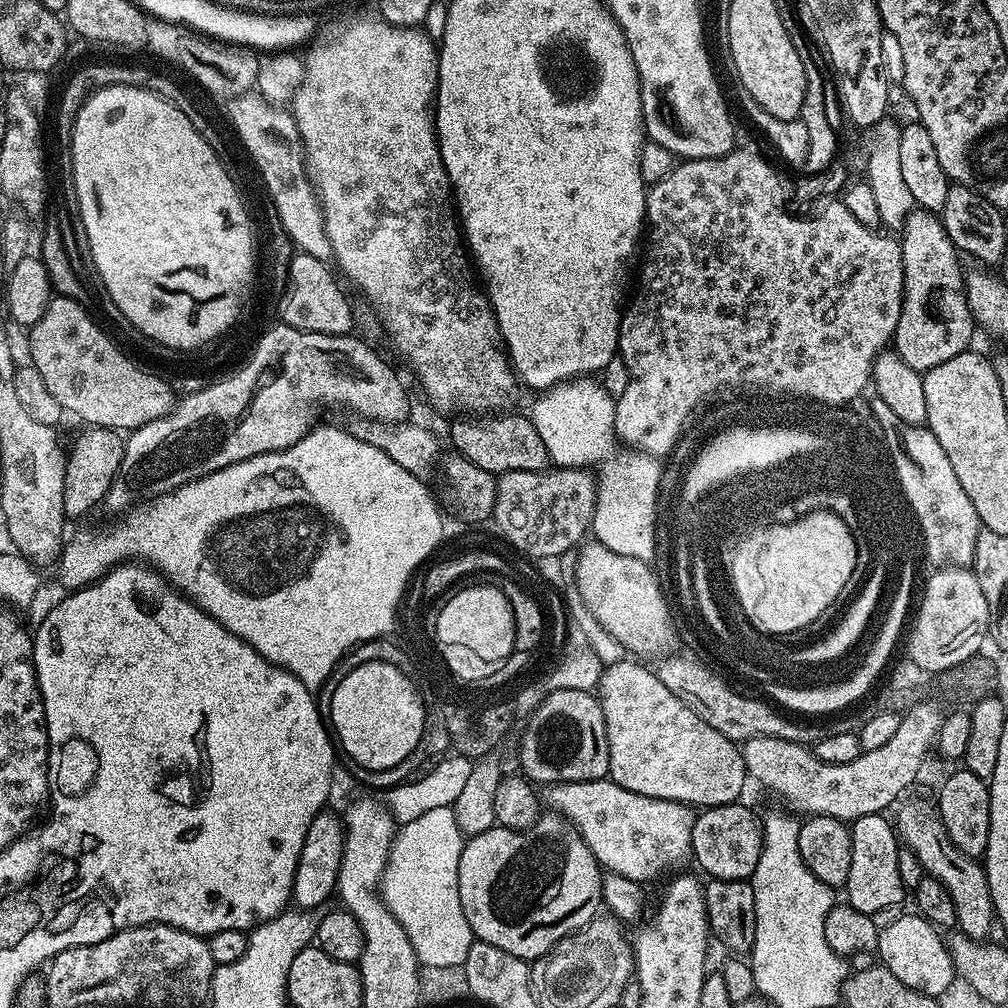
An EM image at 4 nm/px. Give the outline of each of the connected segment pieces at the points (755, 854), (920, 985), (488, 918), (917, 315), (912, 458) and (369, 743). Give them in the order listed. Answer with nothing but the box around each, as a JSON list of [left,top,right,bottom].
[[692,802,764,880],[878,914,958,997],[458,814,602,962],[894,210,974,374],[870,395,982,566],[330,661,426,772]]

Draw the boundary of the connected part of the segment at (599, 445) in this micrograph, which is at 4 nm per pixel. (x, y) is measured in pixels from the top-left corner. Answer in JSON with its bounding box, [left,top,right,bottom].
[530,378,616,468]

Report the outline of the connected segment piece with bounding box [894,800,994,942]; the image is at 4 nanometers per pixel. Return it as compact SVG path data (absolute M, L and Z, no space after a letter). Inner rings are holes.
M912 800L909 804L901 803L895 809L894 827L903 847L908 848L924 867L927 875L933 876L942 884L954 900L956 928L971 940L983 941L994 928L994 909L992 895L988 885L988 875L979 859L962 854L954 842L948 840L946 826L940 821L940 813L924 800ZM901 807L901 808L900 808ZM900 808L900 809L899 809Z

